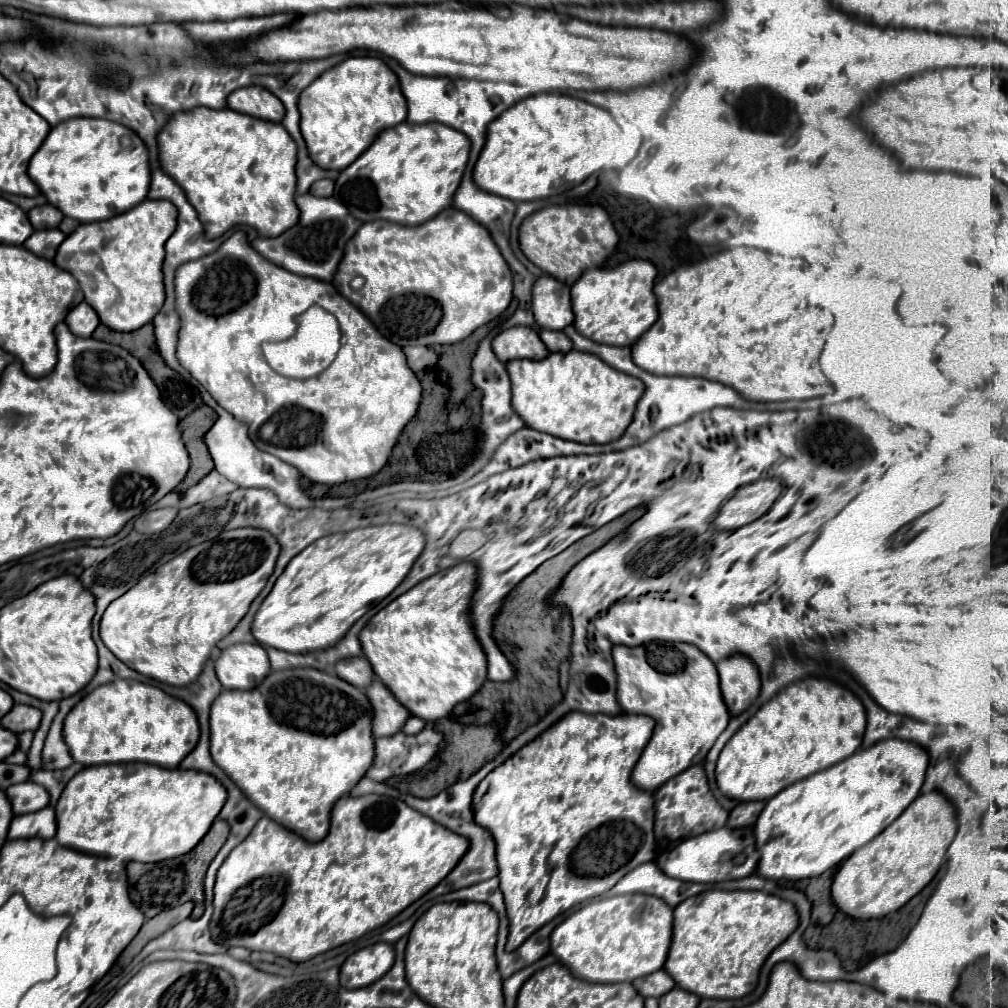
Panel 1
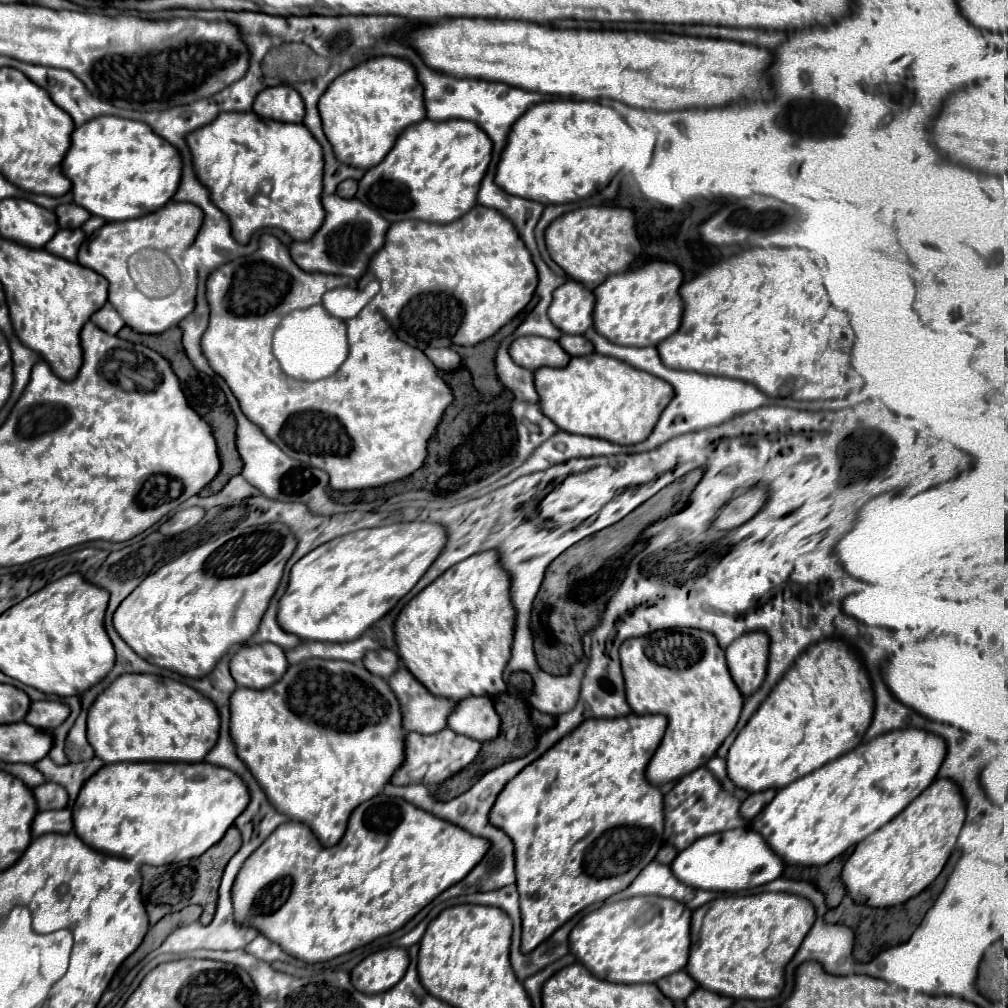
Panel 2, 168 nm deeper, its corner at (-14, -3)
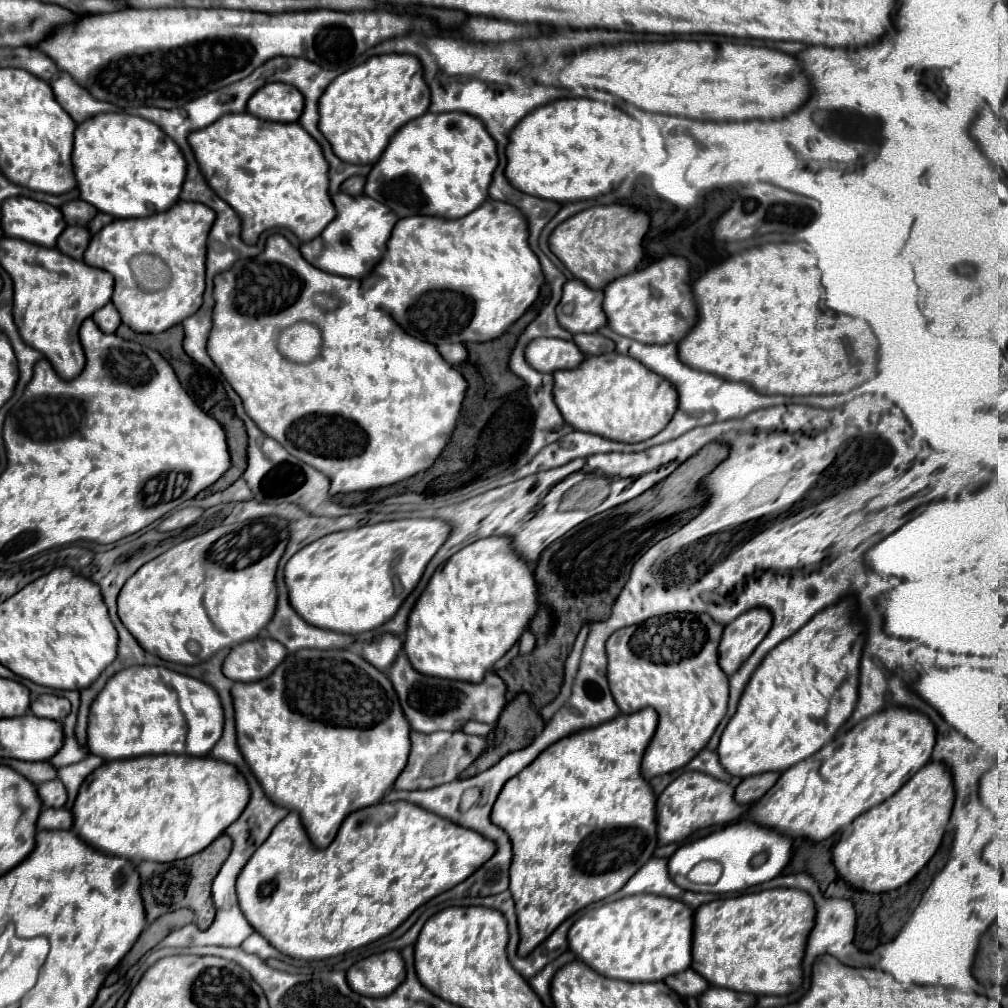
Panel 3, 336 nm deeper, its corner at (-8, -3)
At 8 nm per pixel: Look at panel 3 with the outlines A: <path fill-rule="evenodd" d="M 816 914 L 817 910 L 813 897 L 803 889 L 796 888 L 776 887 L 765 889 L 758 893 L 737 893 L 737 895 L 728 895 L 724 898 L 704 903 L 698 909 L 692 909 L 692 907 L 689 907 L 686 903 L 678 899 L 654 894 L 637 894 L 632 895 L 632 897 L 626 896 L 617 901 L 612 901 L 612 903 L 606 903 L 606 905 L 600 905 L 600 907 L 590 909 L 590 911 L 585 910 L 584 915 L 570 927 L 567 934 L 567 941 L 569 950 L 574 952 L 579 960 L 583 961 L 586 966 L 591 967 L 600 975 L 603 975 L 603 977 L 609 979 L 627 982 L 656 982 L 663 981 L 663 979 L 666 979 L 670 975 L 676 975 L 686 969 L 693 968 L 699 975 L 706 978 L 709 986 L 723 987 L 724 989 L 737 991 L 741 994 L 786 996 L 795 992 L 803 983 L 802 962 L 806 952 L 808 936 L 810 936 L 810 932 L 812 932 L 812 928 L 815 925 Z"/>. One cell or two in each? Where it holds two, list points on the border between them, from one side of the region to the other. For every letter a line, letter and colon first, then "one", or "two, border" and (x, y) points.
A: two, border (695, 909), (691, 940), (691, 967)

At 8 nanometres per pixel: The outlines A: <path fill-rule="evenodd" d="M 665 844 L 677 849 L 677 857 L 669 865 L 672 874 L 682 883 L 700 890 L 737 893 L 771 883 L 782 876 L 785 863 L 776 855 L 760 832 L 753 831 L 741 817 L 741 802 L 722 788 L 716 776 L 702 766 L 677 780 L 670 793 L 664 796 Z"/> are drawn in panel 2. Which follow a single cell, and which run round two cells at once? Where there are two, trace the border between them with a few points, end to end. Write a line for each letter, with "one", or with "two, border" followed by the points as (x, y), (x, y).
A: two, border (745, 825), (706, 834), (678, 852)

